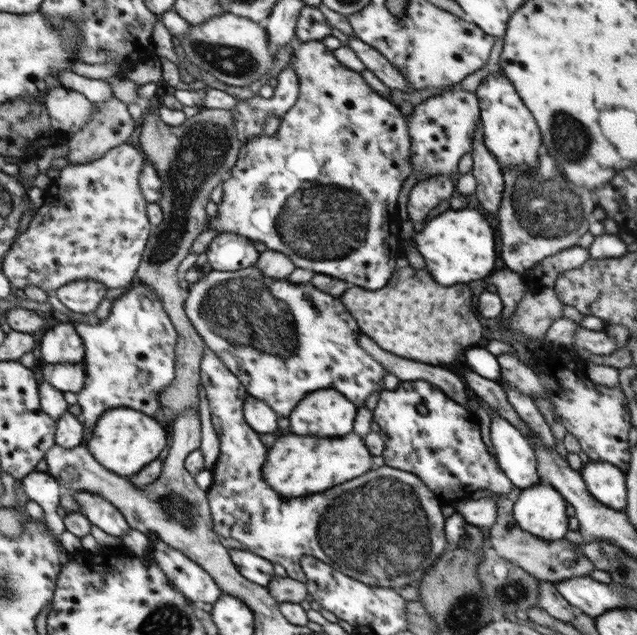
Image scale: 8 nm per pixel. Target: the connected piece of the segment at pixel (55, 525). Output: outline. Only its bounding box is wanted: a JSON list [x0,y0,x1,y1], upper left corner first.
[20,469,66,538]

